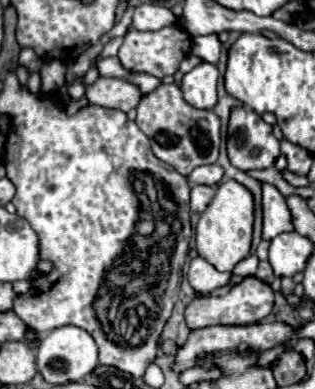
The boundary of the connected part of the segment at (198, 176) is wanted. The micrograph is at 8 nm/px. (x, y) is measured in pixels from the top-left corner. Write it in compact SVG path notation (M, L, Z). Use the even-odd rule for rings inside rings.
M207 164L207 166L197 166L191 174L189 174L189 180L193 184L219 184L223 176L223 168L219 164Z

